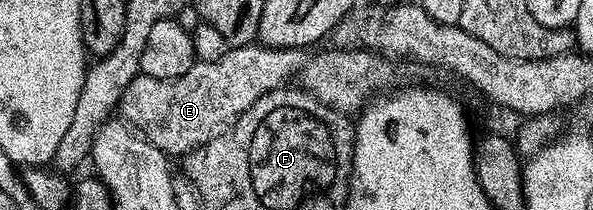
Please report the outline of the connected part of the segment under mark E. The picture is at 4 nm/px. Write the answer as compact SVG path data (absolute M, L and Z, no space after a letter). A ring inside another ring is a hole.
M251 45L249 47L232 47L226 50L220 61L207 63L194 62L188 73L179 79L157 79L139 73L124 89L120 104L120 115L127 124L143 139L147 139L156 149L165 151L167 156L185 157L189 151L194 151L204 145L210 138L218 134L227 125L244 114L253 103L267 95L269 91L277 91L288 79L293 80L301 71L304 55L297 47L292 49L276 49Z

